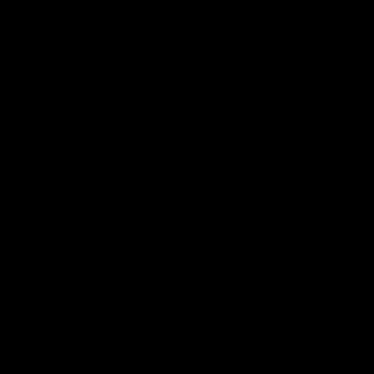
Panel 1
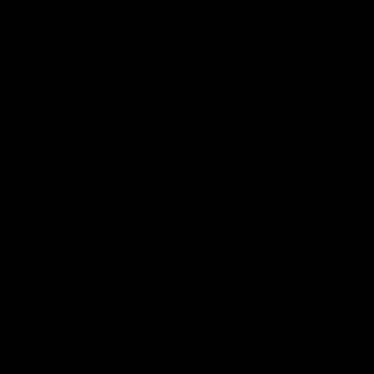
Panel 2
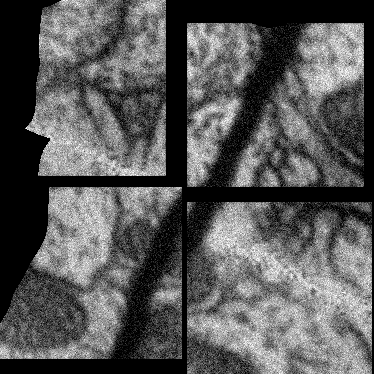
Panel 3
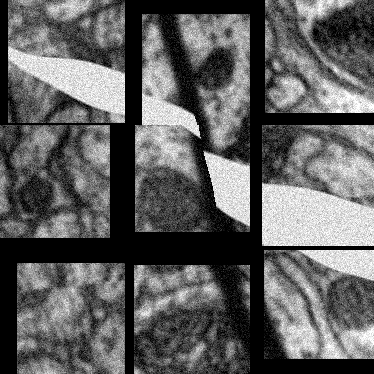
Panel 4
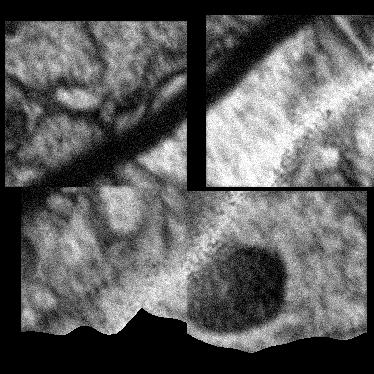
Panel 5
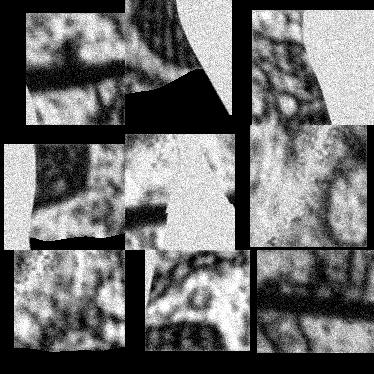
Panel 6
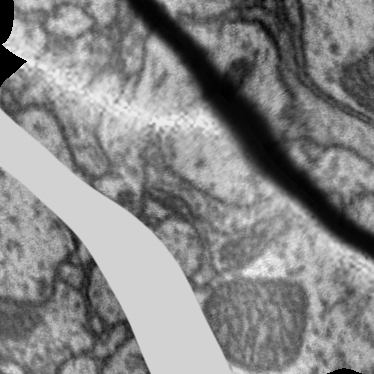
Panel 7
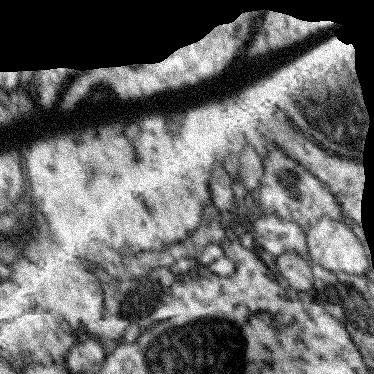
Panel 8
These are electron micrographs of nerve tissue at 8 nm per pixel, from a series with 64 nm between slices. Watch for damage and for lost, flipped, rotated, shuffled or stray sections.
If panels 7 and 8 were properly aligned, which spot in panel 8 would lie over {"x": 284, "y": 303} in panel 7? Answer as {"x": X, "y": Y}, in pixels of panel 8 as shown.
{"x": 216, "y": 340}

